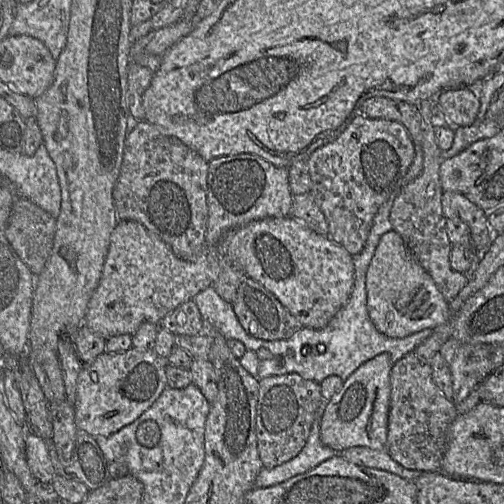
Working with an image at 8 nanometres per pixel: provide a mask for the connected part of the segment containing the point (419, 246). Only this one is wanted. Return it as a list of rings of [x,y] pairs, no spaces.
[[[434,99],[423,100],[417,106],[421,115],[423,135],[423,170],[417,178],[405,184],[394,198],[389,221],[392,230],[401,236],[416,261],[431,276],[444,298],[450,302],[464,288],[468,276],[465,273],[454,271],[450,266],[452,244],[447,235],[446,218],[443,215],[441,203],[443,193],[439,176],[441,150],[437,146],[435,128],[431,124]]]

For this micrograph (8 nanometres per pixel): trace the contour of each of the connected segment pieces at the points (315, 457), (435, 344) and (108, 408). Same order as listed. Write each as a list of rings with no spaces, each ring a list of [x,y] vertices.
[[[322,397],[322,401],[315,412],[310,435],[300,453],[293,459],[271,469],[263,467],[255,480],[256,488],[266,488],[282,483],[315,468],[333,456],[339,455],[335,450],[324,445],[320,438],[320,418],[326,402]]]
[[[451,319],[432,329],[432,334],[413,351],[394,363],[390,373],[390,407],[385,449],[393,460],[407,469],[419,471],[441,471],[443,456],[447,450],[450,428],[458,416],[457,406],[436,386],[432,379],[431,360],[453,335]]]
[[[132,347],[125,352],[104,352],[89,366],[84,366],[78,375],[74,403],[78,430],[92,436],[109,436],[135,421],[168,386],[166,365],[154,351]]]

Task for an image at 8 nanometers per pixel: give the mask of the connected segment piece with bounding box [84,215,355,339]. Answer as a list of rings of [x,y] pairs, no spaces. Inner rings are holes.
[[[291,215],[265,218],[244,225],[228,233],[217,246],[205,246],[194,261],[178,258],[166,243],[140,223],[119,220],[110,235],[102,275],[88,303],[84,323],[104,339],[121,334],[133,335],[144,322],[159,325],[181,303],[192,300],[196,294],[212,286],[225,265],[236,265],[245,276],[271,292],[303,327],[315,330],[325,328],[346,305],[355,279],[353,256],[329,236],[315,233]]]

